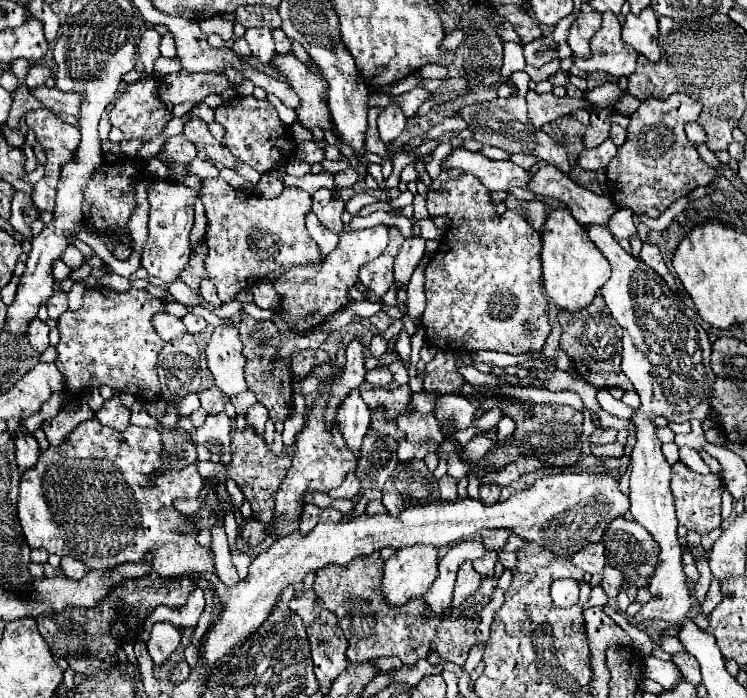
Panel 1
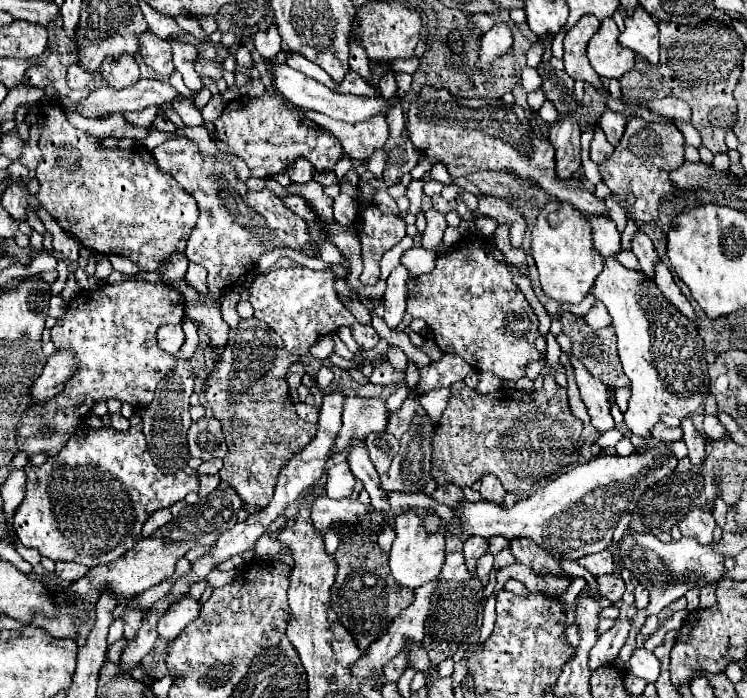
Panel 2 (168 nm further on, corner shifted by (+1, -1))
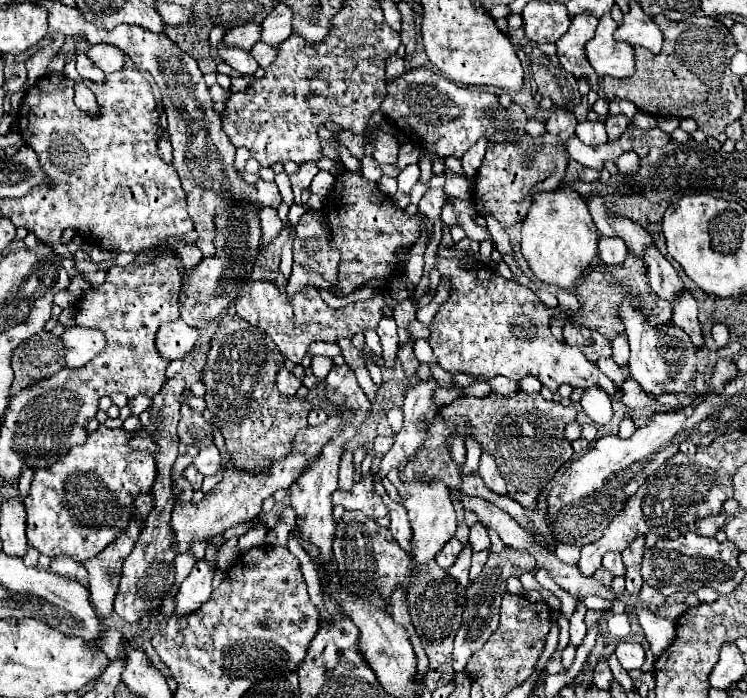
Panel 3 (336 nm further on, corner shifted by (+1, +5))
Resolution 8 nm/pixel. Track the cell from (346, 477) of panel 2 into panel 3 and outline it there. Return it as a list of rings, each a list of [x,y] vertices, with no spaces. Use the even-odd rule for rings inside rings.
[[[343,452],[341,456],[341,464],[339,464],[339,488],[341,490],[349,490],[353,486],[353,454],[351,452]]]

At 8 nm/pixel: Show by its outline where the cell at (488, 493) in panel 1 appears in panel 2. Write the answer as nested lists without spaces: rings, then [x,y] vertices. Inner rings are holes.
[[[487,474],[481,478],[481,490],[479,492],[485,500],[491,500],[491,502],[503,502],[505,500],[505,488],[501,486],[501,482],[495,474]]]

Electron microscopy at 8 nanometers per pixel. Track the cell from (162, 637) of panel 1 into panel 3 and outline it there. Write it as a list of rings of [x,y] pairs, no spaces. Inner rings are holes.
[[[205,560],[197,562],[193,566],[191,574],[181,582],[179,594],[175,598],[173,616],[191,614],[203,602],[207,602],[209,594],[211,594],[211,580],[213,580],[213,570],[207,566],[207,562]]]

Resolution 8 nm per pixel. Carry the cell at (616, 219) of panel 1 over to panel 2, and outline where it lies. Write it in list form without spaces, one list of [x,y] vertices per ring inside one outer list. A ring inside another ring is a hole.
[[[639,232],[635,238],[633,238],[633,254],[637,256],[639,260],[639,266],[641,266],[641,272],[647,276],[647,278],[655,278],[655,264],[659,262],[659,256],[657,256],[657,250],[653,246],[653,242],[649,240],[649,236],[645,232]]]

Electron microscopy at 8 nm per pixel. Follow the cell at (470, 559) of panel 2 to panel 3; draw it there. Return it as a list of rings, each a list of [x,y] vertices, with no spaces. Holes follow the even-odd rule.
[[[467,544],[463,550],[461,550],[461,554],[459,554],[459,558],[457,558],[457,562],[449,568],[449,574],[453,576],[453,578],[457,578],[463,586],[467,586],[469,584],[469,566],[471,566],[471,554],[473,554],[473,548]]]

